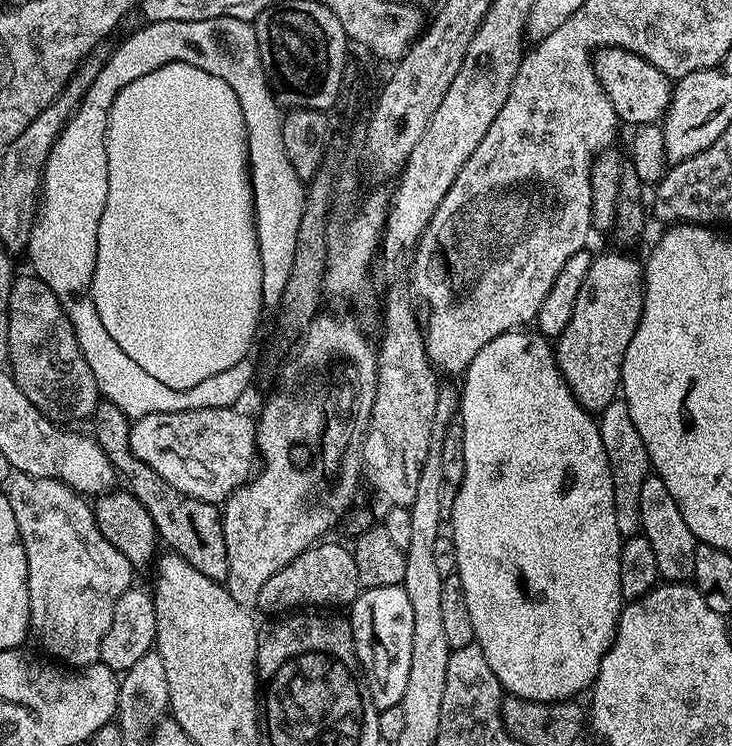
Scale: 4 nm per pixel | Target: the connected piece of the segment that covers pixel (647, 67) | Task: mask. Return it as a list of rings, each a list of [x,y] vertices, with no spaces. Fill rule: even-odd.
[[[605,46],[593,55],[592,65],[606,98],[616,111],[617,121],[637,126],[663,121],[672,101],[673,81],[658,66],[625,48]]]

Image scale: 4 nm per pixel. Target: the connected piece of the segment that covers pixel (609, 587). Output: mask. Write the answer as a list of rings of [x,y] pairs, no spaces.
[[[536,330],[503,332],[498,334],[498,338],[486,342],[486,346],[482,346],[468,363],[467,370],[462,373],[462,380],[464,388],[459,389],[458,423],[464,432],[464,477],[455,489],[456,497],[450,500],[450,535],[458,550],[456,575],[466,594],[466,610],[470,610],[470,622],[474,622],[475,643],[486,654],[486,662],[490,662],[490,670],[494,670],[505,693],[547,704],[571,700],[579,697],[579,692],[587,693],[596,681],[602,658],[616,637],[622,607],[618,574],[622,537],[614,522],[614,482],[610,474],[610,462],[606,458],[606,446],[602,446],[600,425],[597,417],[573,398],[570,386],[556,365],[553,341],[547,336],[541,336]]]

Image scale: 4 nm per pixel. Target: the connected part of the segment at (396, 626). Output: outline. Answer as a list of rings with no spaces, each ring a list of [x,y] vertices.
[[[399,584],[365,588],[350,605],[350,612],[350,639],[368,695],[378,710],[399,704],[406,694],[406,681],[410,679],[410,650],[414,646],[414,609],[410,606],[410,598],[406,598],[406,590]]]

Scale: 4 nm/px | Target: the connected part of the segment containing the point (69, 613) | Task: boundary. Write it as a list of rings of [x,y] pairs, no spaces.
[[[14,474],[8,479],[6,491],[8,493],[8,501],[10,502],[10,510],[14,510],[14,522],[18,522],[20,541],[26,550],[28,593],[30,594],[30,622],[28,623],[28,627],[31,635],[34,637],[34,640],[36,636],[37,642],[49,652],[47,655],[55,658],[61,665],[78,669],[86,668],[89,664],[97,663],[100,658],[102,638],[106,634],[106,630],[110,630],[110,618],[114,618],[114,602],[118,602],[118,598],[126,589],[133,587],[134,580],[132,580],[132,572],[134,572],[134,566],[106,539],[102,534],[102,530],[98,530],[98,526],[96,525],[96,513],[93,505],[89,503],[85,497],[81,496],[79,492],[73,490],[68,484],[63,484],[61,480]]]

